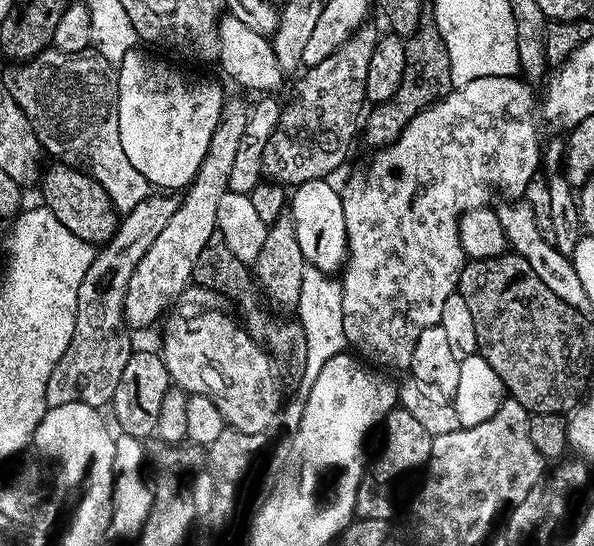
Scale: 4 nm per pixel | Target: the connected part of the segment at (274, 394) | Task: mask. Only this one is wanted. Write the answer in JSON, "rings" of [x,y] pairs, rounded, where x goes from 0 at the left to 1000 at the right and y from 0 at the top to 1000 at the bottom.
{"rings":[[[337,568],[318,586],[303,579],[286,588],[276,601],[276,668],[295,709],[327,725],[350,725],[374,751],[382,782],[414,795],[444,795],[463,769],[466,775],[475,747],[471,711],[458,683],[461,667],[421,610],[391,586],[370,568]]]}

